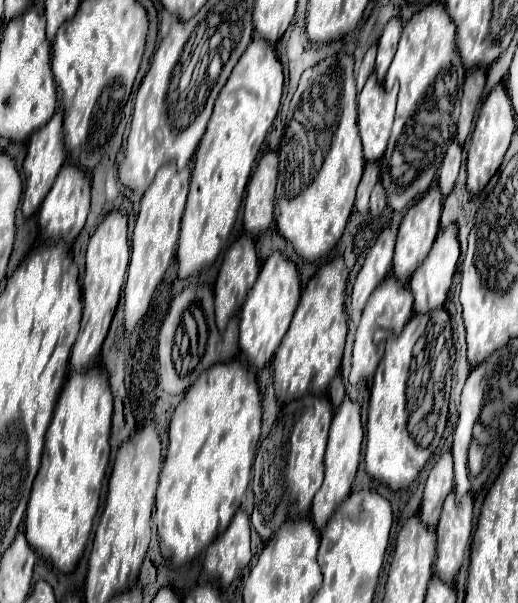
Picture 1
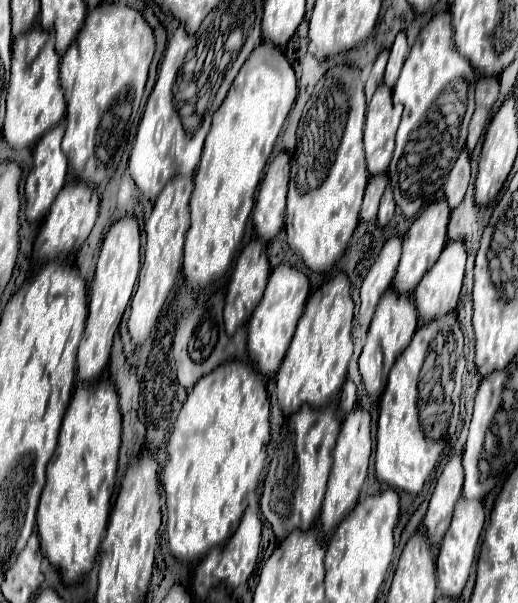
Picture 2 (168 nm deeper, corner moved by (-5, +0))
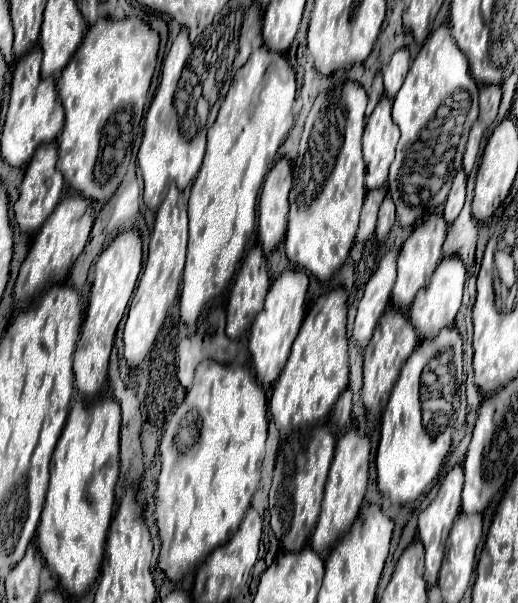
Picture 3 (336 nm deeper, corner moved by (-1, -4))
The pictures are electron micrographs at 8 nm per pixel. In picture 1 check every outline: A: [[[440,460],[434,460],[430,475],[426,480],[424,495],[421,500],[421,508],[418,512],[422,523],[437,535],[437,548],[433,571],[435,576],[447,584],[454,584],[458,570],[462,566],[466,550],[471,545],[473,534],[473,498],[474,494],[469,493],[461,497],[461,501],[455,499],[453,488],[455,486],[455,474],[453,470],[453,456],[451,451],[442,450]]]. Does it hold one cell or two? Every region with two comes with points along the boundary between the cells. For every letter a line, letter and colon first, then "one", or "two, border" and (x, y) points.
A: two, border (452, 493), (443, 502), (435, 531)

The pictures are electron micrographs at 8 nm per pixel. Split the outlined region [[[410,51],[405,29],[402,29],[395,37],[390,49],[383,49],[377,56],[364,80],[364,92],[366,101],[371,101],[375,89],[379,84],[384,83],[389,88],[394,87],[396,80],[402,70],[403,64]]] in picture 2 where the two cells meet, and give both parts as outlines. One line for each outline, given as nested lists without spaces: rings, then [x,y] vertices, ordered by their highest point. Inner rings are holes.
[[[405,29],[399,31],[397,37],[395,37],[395,41],[393,41],[393,45],[390,46],[389,51],[390,54],[384,70],[384,84],[393,89],[410,51],[410,46],[408,45],[407,37],[405,35]]]
[[[383,49],[377,56],[377,59],[373,63],[373,67],[370,69],[364,80],[364,92],[366,96],[366,101],[371,101],[375,89],[379,84],[384,83],[384,70],[388,61],[390,51],[388,49]]]

